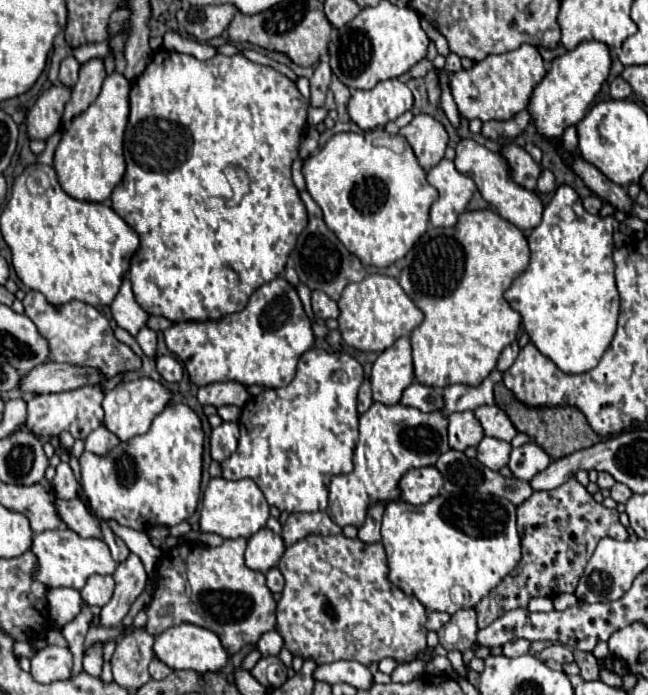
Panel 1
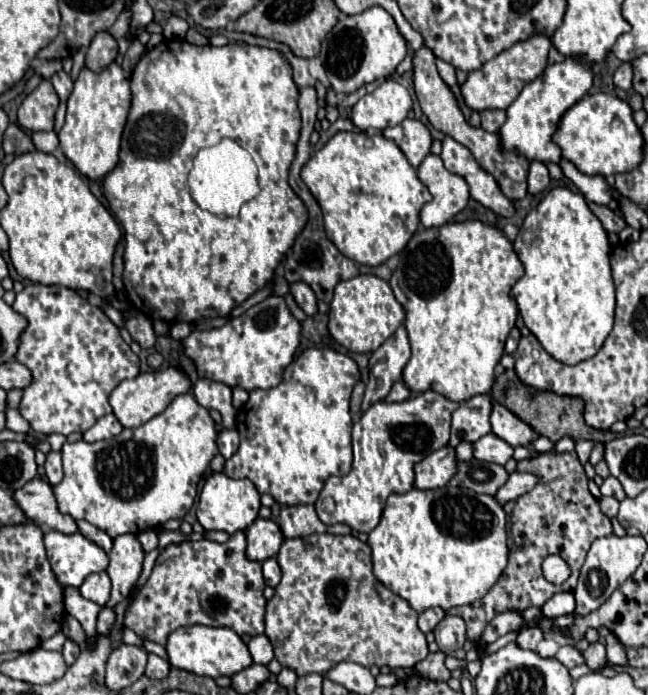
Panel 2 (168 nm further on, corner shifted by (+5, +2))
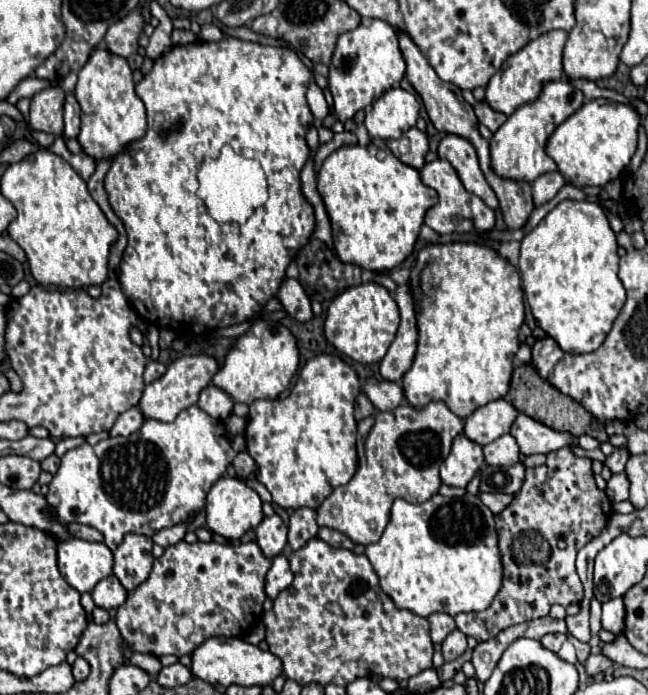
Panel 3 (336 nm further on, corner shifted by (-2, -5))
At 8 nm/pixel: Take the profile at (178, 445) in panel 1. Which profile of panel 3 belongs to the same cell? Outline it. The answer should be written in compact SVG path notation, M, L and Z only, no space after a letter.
M192 405L180 411L172 423L148 419L136 433L128 437L110 437L98 441L96 445L84 443L76 449L70 449L62 457L60 469L50 483L46 501L64 523L82 523L98 529L104 535L104 543L116 551L128 533L152 537L156 531L178 525L186 521L188 515L200 511L204 507L206 493L220 477L226 475L234 455L236 453L230 445L224 423L212 419L200 407Z

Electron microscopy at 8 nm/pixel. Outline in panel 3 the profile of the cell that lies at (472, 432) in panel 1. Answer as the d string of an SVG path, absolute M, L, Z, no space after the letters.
M496 399L464 419L464 435L484 447L500 435L508 433L508 427L512 425L512 419L516 419L516 415L518 411L512 407L512 403Z

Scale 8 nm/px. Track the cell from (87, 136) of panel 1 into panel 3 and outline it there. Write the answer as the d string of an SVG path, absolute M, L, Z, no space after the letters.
M102 47L94 49L88 63L78 73L74 95L82 107L82 125L78 143L82 151L96 163L122 153L132 141L140 139L146 131L146 109L134 91L132 71L124 57L108 55Z

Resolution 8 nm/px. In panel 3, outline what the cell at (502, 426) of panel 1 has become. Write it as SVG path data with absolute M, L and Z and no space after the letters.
M518 413L518 417L514 419L514 423L510 427L510 435L516 439L522 455L550 453L550 451L570 445L570 441L572 441L572 437L568 433L554 431L524 413Z

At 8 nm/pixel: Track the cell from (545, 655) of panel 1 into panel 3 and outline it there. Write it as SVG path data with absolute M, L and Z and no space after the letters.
M590 655L582 665L584 665L588 675L598 675L610 667L610 661L604 655Z

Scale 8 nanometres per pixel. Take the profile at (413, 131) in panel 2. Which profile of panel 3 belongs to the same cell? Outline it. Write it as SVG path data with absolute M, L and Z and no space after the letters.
M412 127L404 133L406 141L408 141L408 147L406 151L402 153L400 151L400 139L390 139L388 141L388 147L392 149L392 153L406 165L414 167L414 169L422 169L424 167L424 157L428 153L428 137L426 133L422 133L420 129Z

